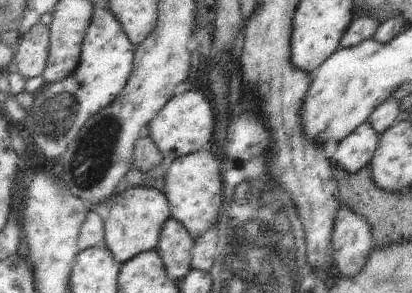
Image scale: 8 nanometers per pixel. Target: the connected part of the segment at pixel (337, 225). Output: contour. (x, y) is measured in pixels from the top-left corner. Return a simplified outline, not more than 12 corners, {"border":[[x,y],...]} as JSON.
{"border":[[345,205],[331,241],[334,265],[348,277],[375,245],[366,219]]}

